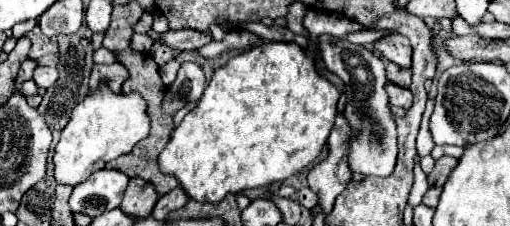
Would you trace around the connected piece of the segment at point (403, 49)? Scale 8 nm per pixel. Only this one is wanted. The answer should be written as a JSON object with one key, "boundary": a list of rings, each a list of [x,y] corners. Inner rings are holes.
{"boundary":[[[401,34],[379,38],[373,42],[373,48],[379,50],[381,56],[385,56],[387,60],[391,60],[399,66],[411,66],[411,44]]]}

